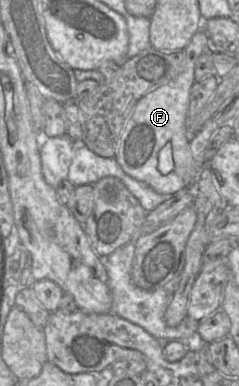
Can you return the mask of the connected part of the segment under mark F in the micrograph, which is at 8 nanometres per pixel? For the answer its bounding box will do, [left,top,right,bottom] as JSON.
[114,29,209,195]

